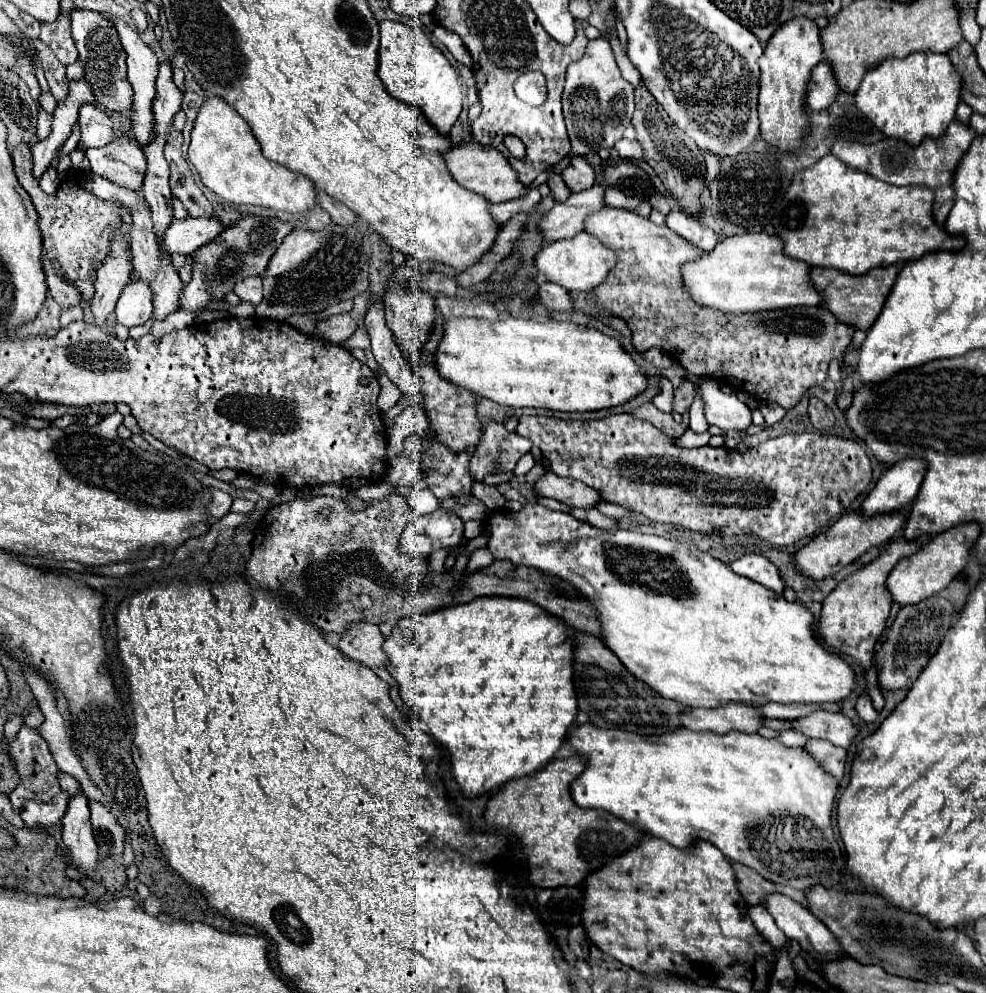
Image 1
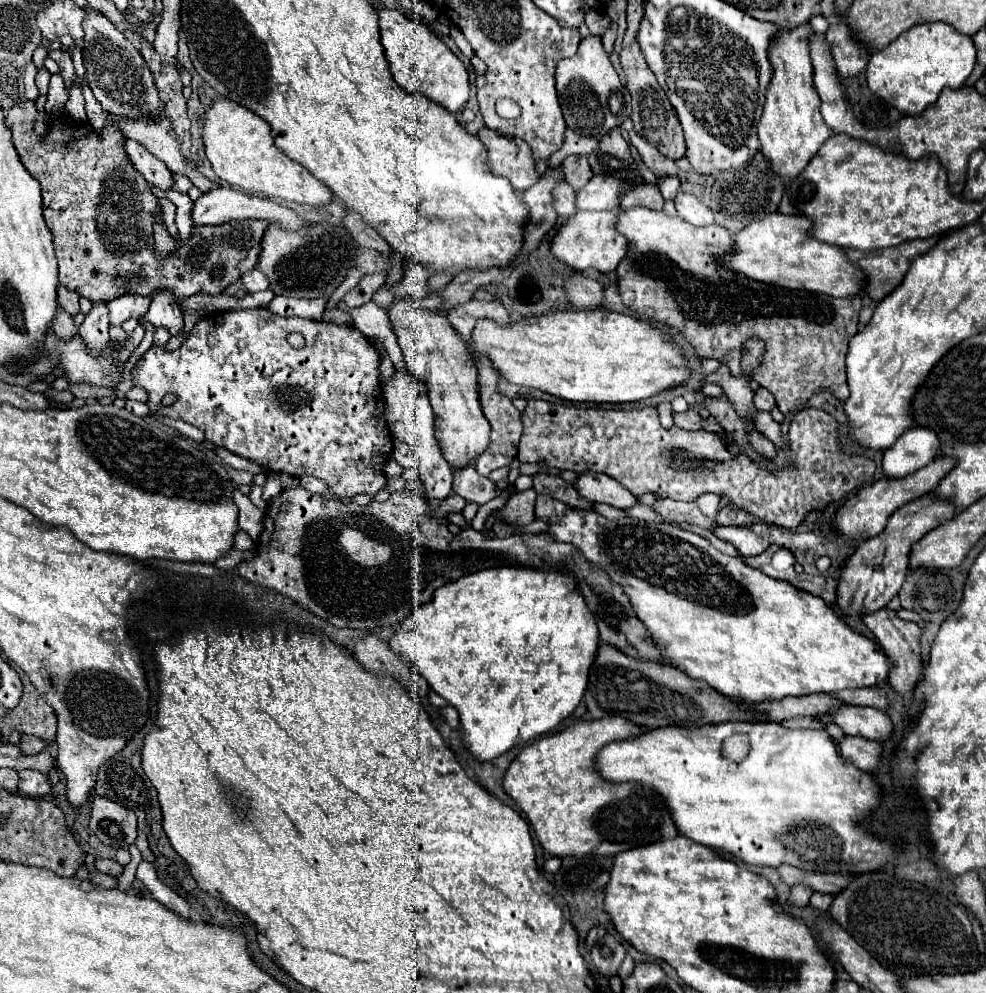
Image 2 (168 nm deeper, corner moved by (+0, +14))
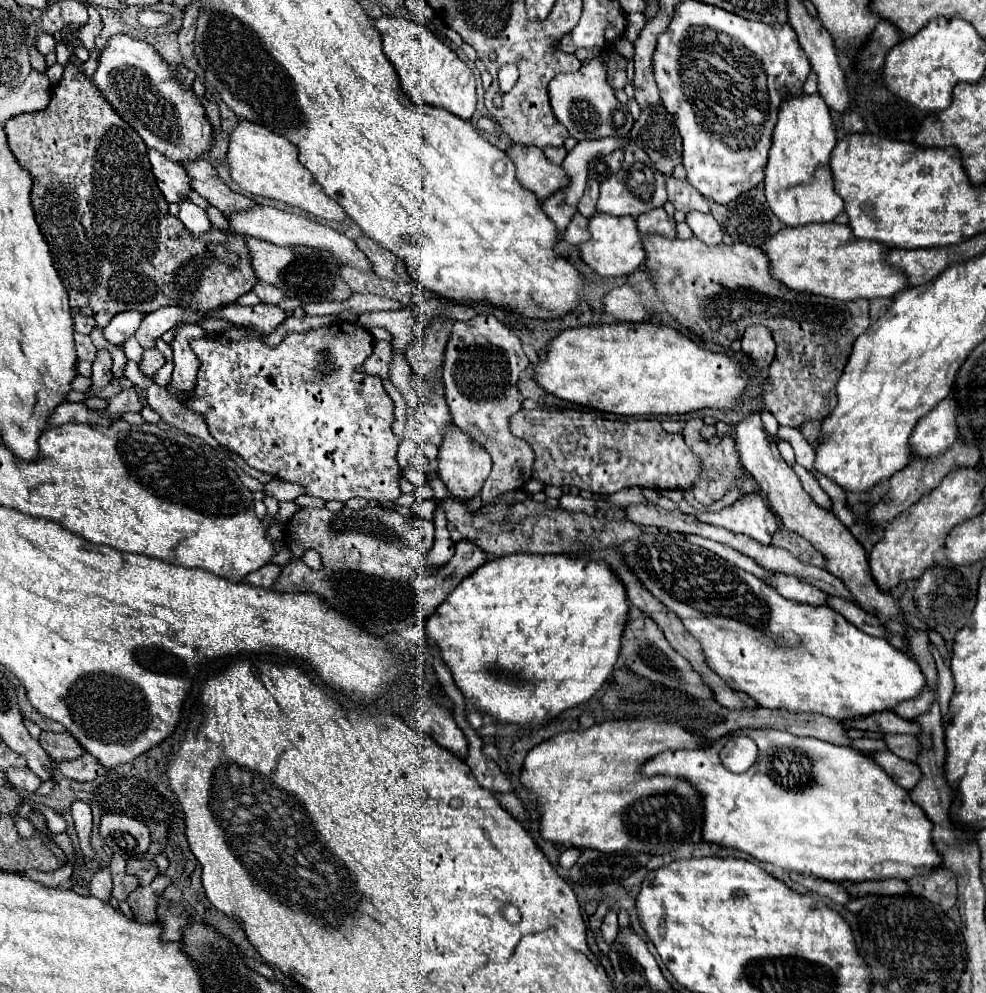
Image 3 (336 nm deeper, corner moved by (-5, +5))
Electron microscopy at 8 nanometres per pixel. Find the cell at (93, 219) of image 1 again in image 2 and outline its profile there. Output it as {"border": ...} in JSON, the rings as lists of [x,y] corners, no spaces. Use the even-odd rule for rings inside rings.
{"border":[[[23,102],[23,104],[17,104],[11,108],[11,112],[7,114],[7,126],[11,128],[11,134],[13,134],[13,144],[15,144],[15,150],[23,162],[23,166],[27,168],[27,172],[41,184],[41,194],[43,194],[43,216],[45,216],[45,222],[53,234],[53,244],[55,244],[55,256],[59,260],[59,282],[63,286],[67,286],[69,290],[75,290],[79,292],[81,296],[97,302],[97,300],[113,300],[121,294],[141,294],[141,296],[151,296],[151,292],[155,292],[155,288],[167,288],[171,292],[175,292],[175,296],[179,298],[187,298],[191,294],[221,294],[229,284],[237,282],[241,278],[243,272],[251,270],[257,266],[259,262],[259,252],[261,252],[261,240],[263,240],[263,234],[265,234],[265,228],[269,226],[267,220],[237,220],[237,222],[231,222],[231,224],[219,224],[219,226],[207,226],[207,228],[199,228],[195,226],[193,228],[193,236],[187,244],[179,244],[179,250],[173,252],[167,260],[159,260],[157,256],[153,256],[153,216],[159,208],[157,204],[157,198],[151,194],[149,190],[149,184],[139,176],[139,172],[131,166],[131,162],[127,160],[127,156],[123,156],[123,134],[115,128],[115,124],[109,124],[109,118],[105,122],[105,128],[101,132],[93,130],[87,122],[73,122],[71,118],[67,116],[55,116],[55,118],[49,118],[49,130],[47,130],[47,136],[45,138],[37,138],[33,134],[33,122],[37,118],[37,110],[35,110],[35,104],[33,102]]]}

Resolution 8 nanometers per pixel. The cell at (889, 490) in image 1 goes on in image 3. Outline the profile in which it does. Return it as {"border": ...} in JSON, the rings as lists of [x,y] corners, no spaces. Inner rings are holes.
{"border":[[[950,393],[918,421],[910,443],[914,457],[936,457],[938,453],[944,453],[956,439],[956,401],[952,401]]]}

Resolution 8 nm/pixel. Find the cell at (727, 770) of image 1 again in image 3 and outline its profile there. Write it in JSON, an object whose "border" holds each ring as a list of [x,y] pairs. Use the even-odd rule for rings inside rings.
{"border":[[[746,729],[744,735],[752,737],[760,749],[760,765],[752,765],[744,773],[728,771],[718,753],[726,743],[726,737],[714,741],[706,749],[676,749],[664,751],[644,763],[646,775],[674,775],[686,777],[704,799],[704,841],[734,847],[750,853],[762,863],[772,863],[782,869],[794,869],[800,873],[812,873],[828,881],[880,881],[880,879],[912,879],[916,875],[928,875],[932,869],[942,867],[940,853],[936,853],[932,841],[932,823],[918,805],[912,803],[910,793],[900,787],[880,765],[868,755],[850,747],[824,743],[812,737],[796,737],[786,731],[774,729]],[[792,749],[792,763],[784,759],[784,753]],[[780,763],[788,763],[788,777],[778,779],[776,771]]]}

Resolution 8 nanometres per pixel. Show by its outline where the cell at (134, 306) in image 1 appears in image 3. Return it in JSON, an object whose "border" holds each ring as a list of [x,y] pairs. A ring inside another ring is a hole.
{"border":[[[124,311],[124,313],[118,313],[104,329],[104,339],[114,343],[114,345],[122,345],[130,335],[134,335],[134,331],[140,327],[142,323],[142,313],[138,311]]]}

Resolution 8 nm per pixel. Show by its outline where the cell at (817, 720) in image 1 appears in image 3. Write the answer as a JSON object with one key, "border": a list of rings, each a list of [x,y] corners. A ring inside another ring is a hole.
{"border":[[[886,735],[884,737],[890,751],[902,759],[916,761],[920,755],[920,741],[912,735]]]}

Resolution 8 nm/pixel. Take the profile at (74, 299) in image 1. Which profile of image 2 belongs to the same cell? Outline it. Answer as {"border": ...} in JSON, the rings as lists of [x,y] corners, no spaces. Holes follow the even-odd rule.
{"border":[[[59,286],[59,290],[57,290],[57,302],[69,314],[77,314],[79,312],[79,294],[73,292],[73,290],[67,290],[65,286]]]}

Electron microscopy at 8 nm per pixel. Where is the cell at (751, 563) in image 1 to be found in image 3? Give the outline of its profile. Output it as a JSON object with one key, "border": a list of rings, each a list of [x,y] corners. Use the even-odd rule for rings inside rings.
{"border":[[[746,493],[722,511],[694,511],[694,515],[704,523],[724,527],[732,533],[748,535],[762,545],[770,545],[772,535],[778,531],[778,517],[770,511],[768,503],[758,493]]]}

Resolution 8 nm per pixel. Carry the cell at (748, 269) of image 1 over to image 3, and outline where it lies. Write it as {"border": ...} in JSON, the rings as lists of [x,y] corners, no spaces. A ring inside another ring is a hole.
{"border":[[[812,223],[804,227],[784,227],[774,237],[770,237],[762,249],[770,257],[772,277],[782,281],[786,287],[794,291],[824,295],[824,297],[840,299],[840,301],[854,301],[860,297],[864,299],[894,297],[896,293],[908,287],[908,281],[904,281],[904,273],[900,273],[900,269],[892,269],[888,261],[884,261],[884,253],[888,253],[890,249],[884,249],[884,245],[876,245],[874,241],[856,241],[848,225]]]}

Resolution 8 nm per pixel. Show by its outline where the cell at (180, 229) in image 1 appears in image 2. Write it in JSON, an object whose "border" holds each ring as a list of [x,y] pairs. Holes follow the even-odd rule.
{"border":[[[213,188],[213,190],[205,192],[195,202],[195,206],[191,210],[191,220],[193,220],[195,226],[213,226],[213,224],[225,224],[225,222],[231,222],[231,220],[245,220],[245,218],[261,218],[261,220],[269,220],[271,224],[279,222],[287,230],[297,230],[297,228],[307,224],[303,218],[299,218],[287,206],[279,206],[277,202],[273,202],[269,198],[243,194],[243,192],[233,190],[233,188]]]}

